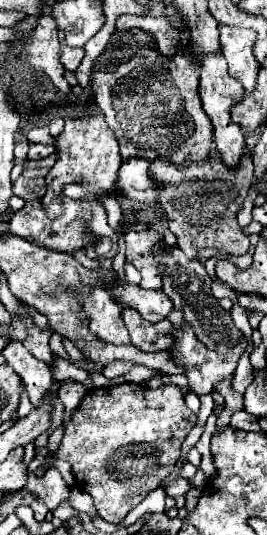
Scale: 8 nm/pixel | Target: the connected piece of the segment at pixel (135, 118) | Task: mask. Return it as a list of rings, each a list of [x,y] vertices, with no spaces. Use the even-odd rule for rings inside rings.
[[[144,29],[118,31],[114,41],[106,47],[106,51],[96,59],[92,67],[92,93],[96,105],[102,109],[108,127],[116,133],[120,143],[122,159],[128,157],[170,157],[174,163],[182,165],[188,157],[194,161],[202,161],[212,151],[212,123],[202,109],[198,97],[198,77],[200,77],[200,61],[194,51],[186,51],[184,43],[176,45],[174,55],[160,53],[156,45],[156,37]]]

